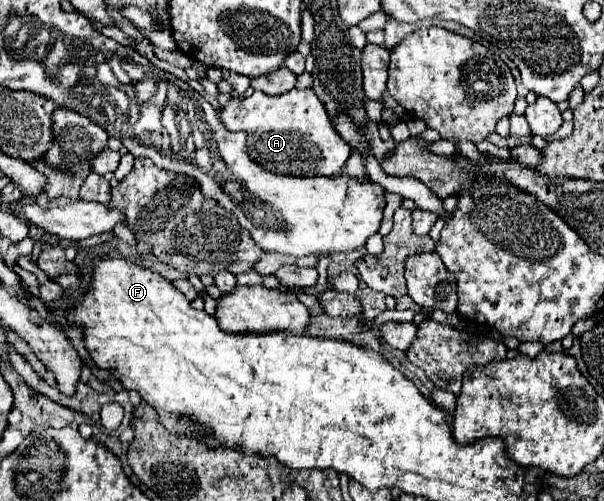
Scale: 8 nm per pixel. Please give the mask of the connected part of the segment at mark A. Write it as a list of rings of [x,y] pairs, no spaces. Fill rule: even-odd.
[[[291,89],[285,95],[265,95],[261,91],[255,91],[251,97],[245,99],[231,99],[221,109],[221,119],[229,131],[245,131],[247,133],[247,149],[249,155],[263,165],[265,169],[273,173],[283,175],[325,175],[335,177],[341,173],[345,161],[351,155],[351,147],[341,139],[341,135],[335,131],[325,105],[321,105],[319,97],[313,89]]]

